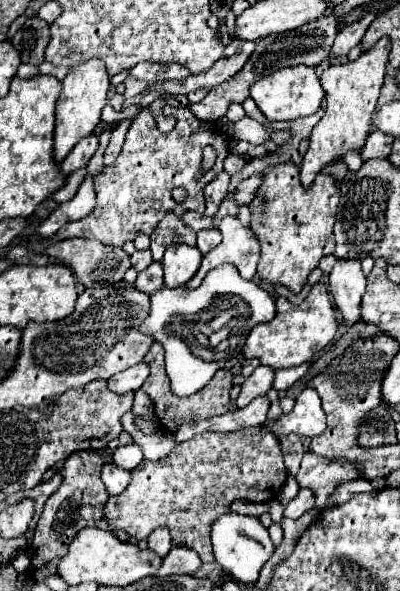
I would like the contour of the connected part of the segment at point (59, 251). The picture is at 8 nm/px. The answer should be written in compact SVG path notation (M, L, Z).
M69 238L51 244L45 250L47 256L63 260L75 274L75 278L85 286L85 288L97 288L97 286L113 286L119 280L123 280L123 274L131 268L129 254L123 248L117 246L105 246L97 240L85 240L85 238Z

